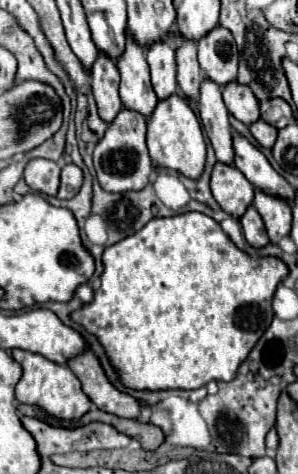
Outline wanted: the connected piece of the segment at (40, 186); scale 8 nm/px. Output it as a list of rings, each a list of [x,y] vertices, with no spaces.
[[[35,158],[27,164],[23,178],[35,192],[55,196],[59,190],[59,174],[61,174],[61,168],[57,162]]]

